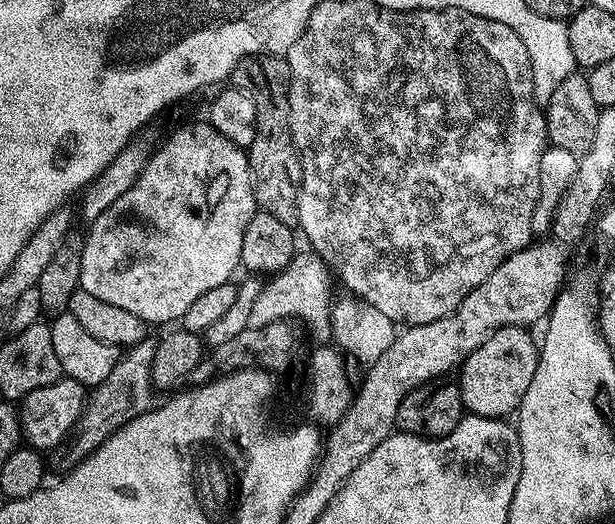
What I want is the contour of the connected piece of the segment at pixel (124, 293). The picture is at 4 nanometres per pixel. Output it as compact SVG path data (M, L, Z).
M207 121L200 123L188 123L181 131L176 131L160 148L151 152L150 158L144 164L144 172L137 177L136 183L98 221L94 221L88 228L88 236L84 239L84 247L79 248L80 253L80 290L86 293L94 293L94 297L99 297L101 301L107 301L109 305L119 305L129 313L134 313L134 317L142 317L145 323L155 325L155 323L172 323L183 320L186 309L190 309L190 304L196 298L202 297L210 289L215 289L218 285L229 282L233 278L232 274L240 267L240 254L242 253L242 233L246 233L246 225L250 225L250 217L258 210L256 198L252 192L252 178L248 168L248 157L245 148L234 145L222 133L215 131Z

